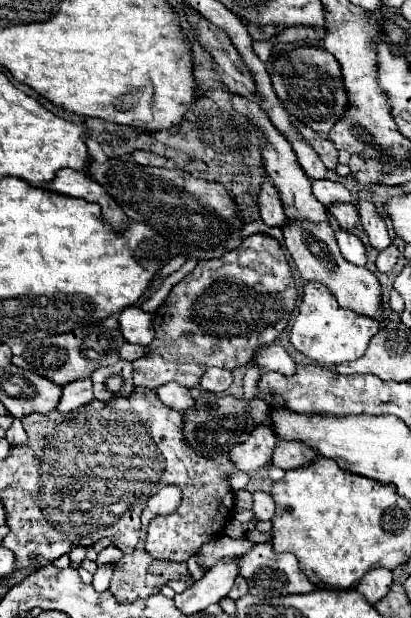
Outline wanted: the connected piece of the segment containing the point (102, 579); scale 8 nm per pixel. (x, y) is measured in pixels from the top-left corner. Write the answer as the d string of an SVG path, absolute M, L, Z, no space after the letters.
M101 565L97 569L97 573L93 575L93 583L91 585L97 591L105 591L109 587L109 583L111 583L111 577L113 577L113 565Z

